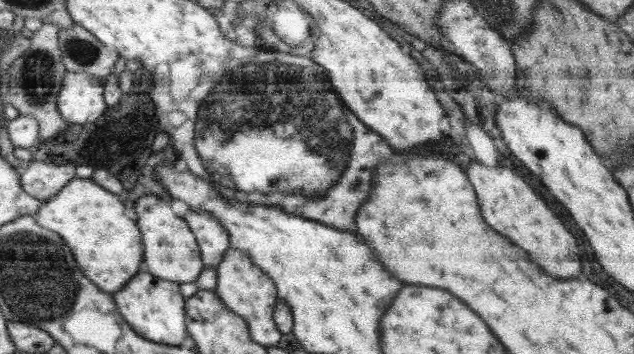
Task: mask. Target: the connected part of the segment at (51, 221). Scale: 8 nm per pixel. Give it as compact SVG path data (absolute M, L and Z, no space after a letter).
M74 177L56 196L41 204L36 222L68 240L80 268L100 284L106 292L118 292L140 272L142 264L142 234L132 218L124 214L120 198L90 179Z

